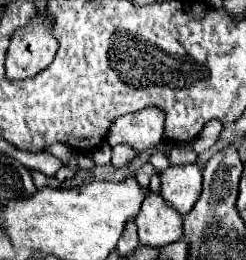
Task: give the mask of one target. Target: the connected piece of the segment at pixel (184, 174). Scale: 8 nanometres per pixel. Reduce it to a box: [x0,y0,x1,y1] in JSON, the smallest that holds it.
[160,163,202,215]

